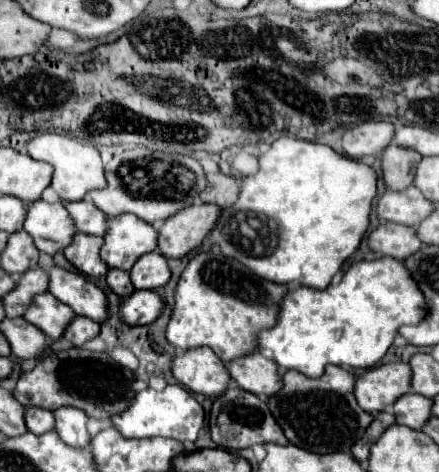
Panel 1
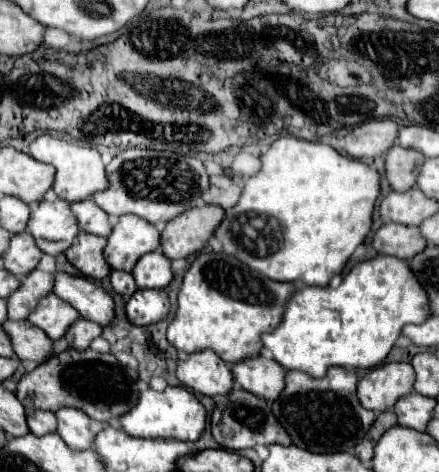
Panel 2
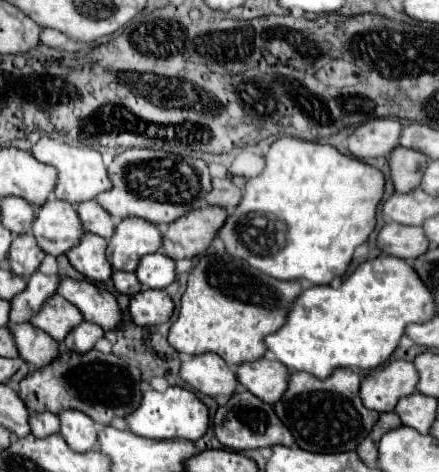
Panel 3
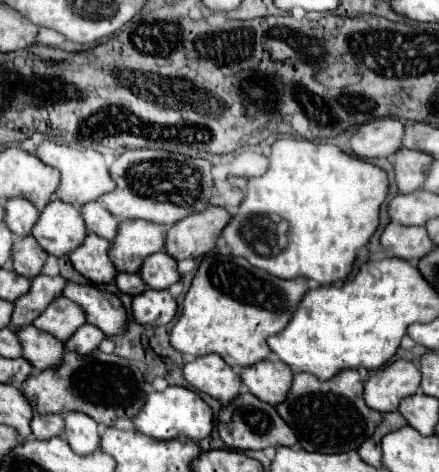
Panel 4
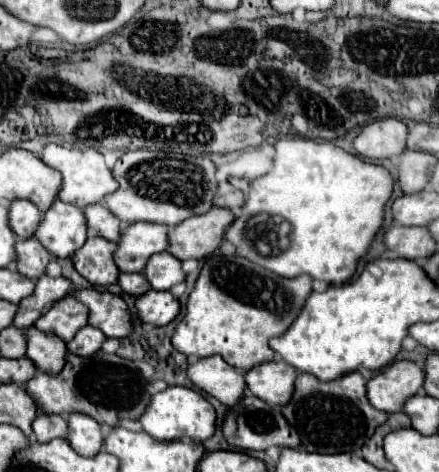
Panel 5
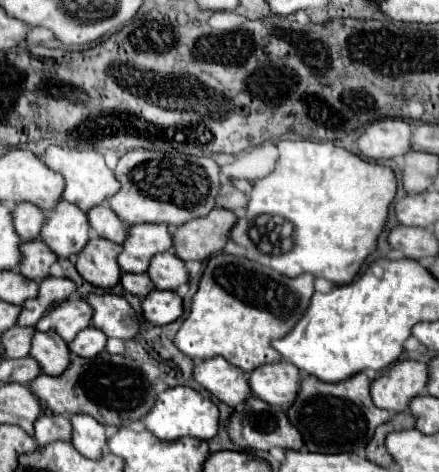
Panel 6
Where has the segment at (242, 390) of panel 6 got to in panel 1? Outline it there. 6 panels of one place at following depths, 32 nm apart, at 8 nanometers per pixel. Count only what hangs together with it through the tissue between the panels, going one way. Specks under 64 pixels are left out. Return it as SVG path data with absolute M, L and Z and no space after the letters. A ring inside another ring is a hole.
M196 348L184 356L176 356L172 372L184 388L214 398L230 384L224 362L210 348Z

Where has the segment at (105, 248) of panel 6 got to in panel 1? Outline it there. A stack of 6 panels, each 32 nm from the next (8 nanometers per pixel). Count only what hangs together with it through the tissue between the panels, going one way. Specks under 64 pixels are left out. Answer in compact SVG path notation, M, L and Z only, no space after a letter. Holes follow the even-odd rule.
M78 232L68 248L64 248L64 256L86 276L102 278L108 274L108 264L100 258L100 248L104 238L90 236Z

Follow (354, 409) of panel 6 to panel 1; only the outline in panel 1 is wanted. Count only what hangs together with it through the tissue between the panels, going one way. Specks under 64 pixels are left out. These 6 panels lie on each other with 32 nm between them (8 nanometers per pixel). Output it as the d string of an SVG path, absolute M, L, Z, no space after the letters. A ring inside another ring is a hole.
M328 366L324 376L308 378L302 372L288 370L282 376L282 390L268 398L268 408L276 422L284 428L286 438L308 452L350 452L352 444L364 436L368 424L374 420L370 412L364 412L354 398L354 374L340 366Z

